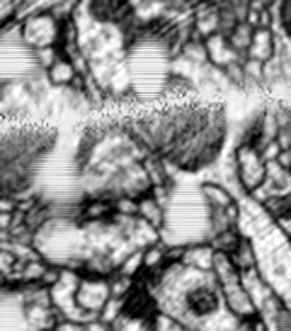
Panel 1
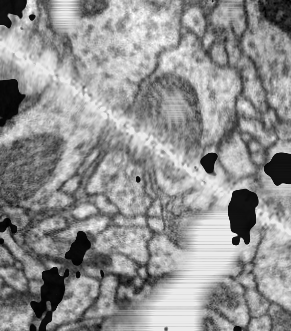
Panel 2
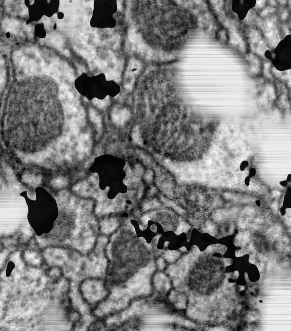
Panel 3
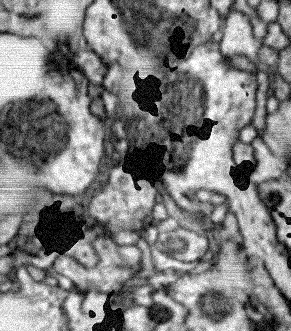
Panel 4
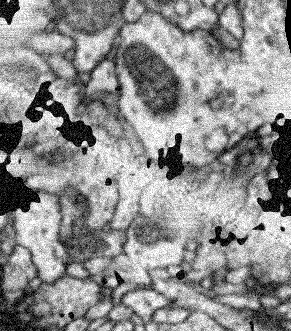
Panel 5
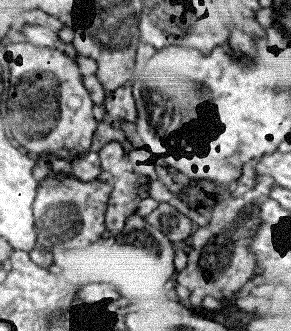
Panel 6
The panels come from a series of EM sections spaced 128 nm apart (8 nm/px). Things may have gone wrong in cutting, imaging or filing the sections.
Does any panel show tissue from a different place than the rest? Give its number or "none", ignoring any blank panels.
none

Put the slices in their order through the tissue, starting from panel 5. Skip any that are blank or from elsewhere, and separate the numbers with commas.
5, 6, 3, 4, 1, 2

